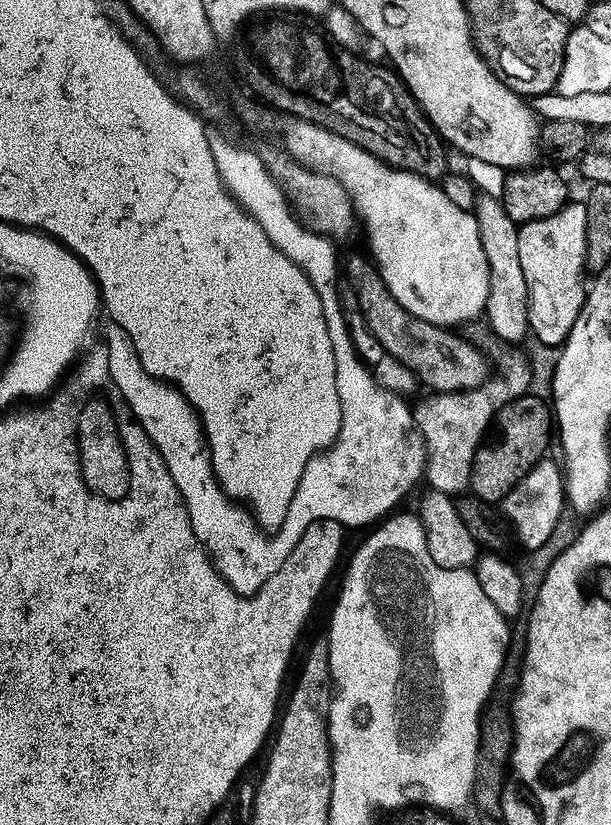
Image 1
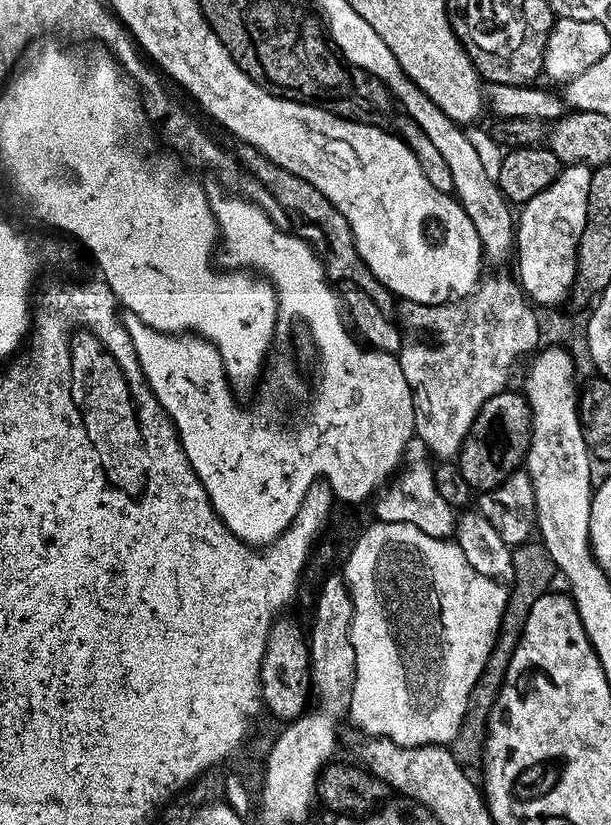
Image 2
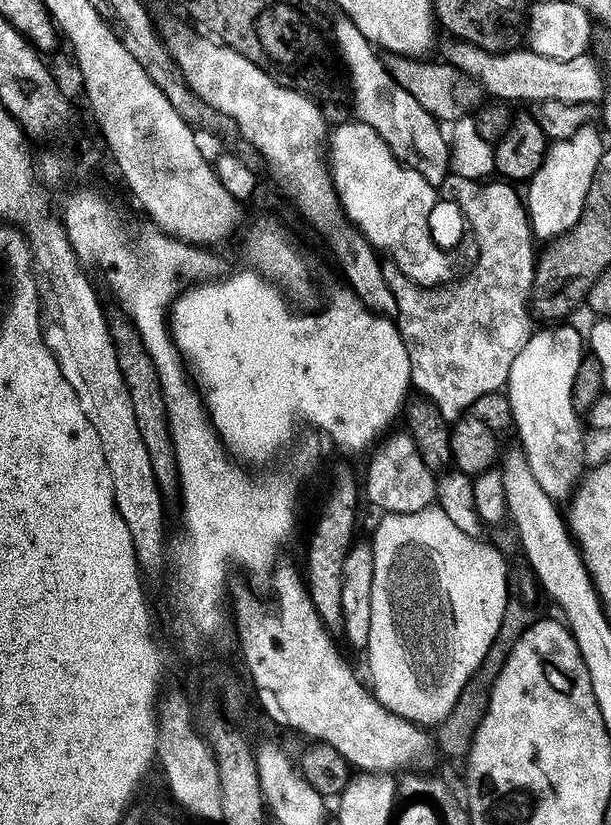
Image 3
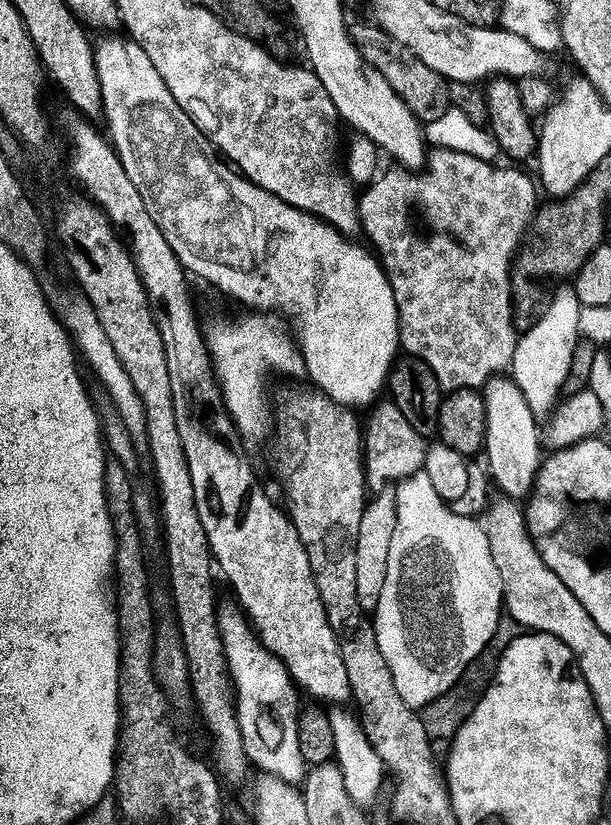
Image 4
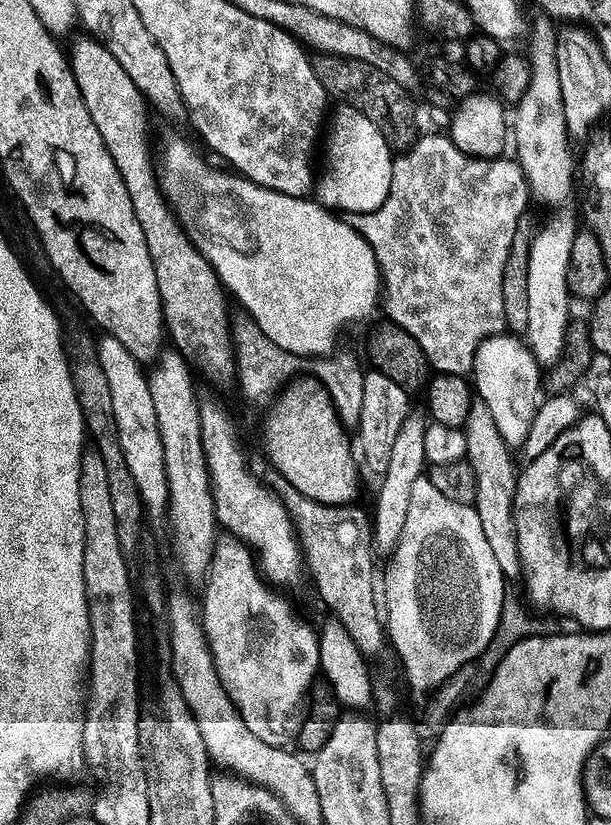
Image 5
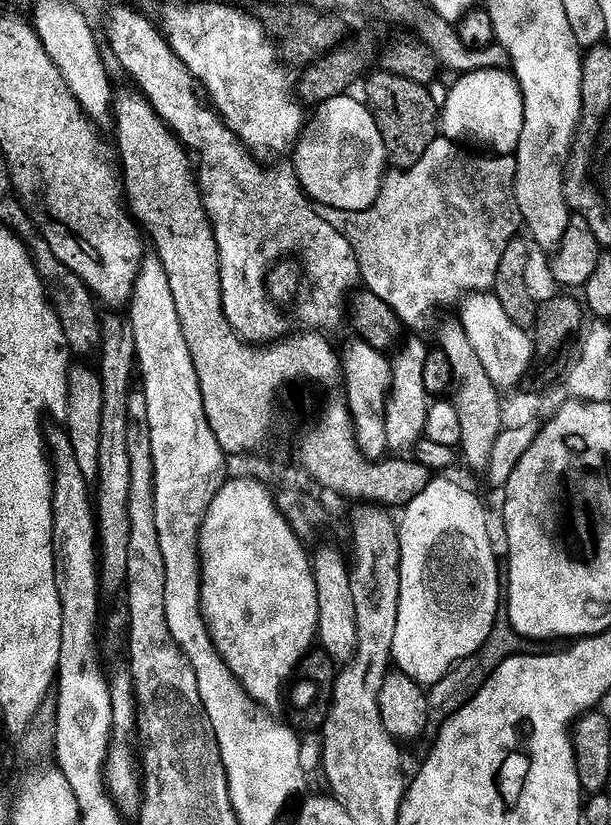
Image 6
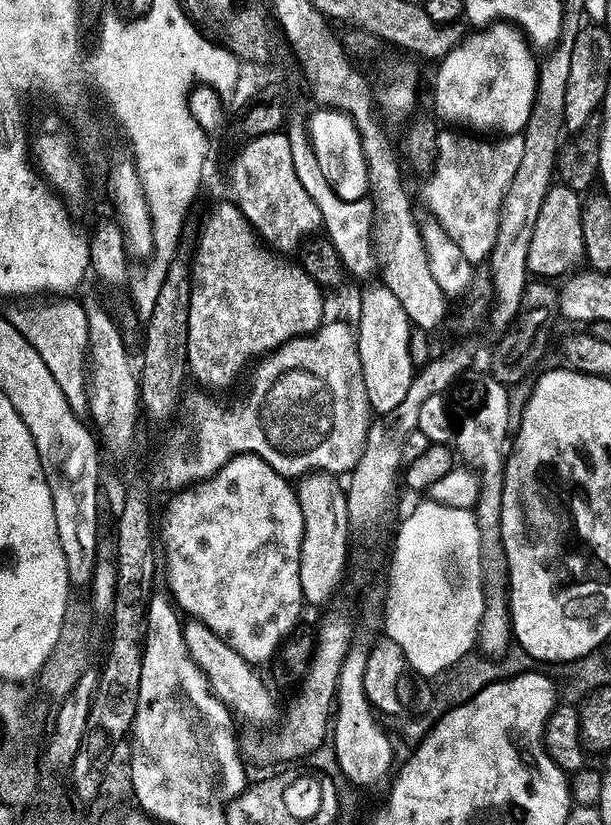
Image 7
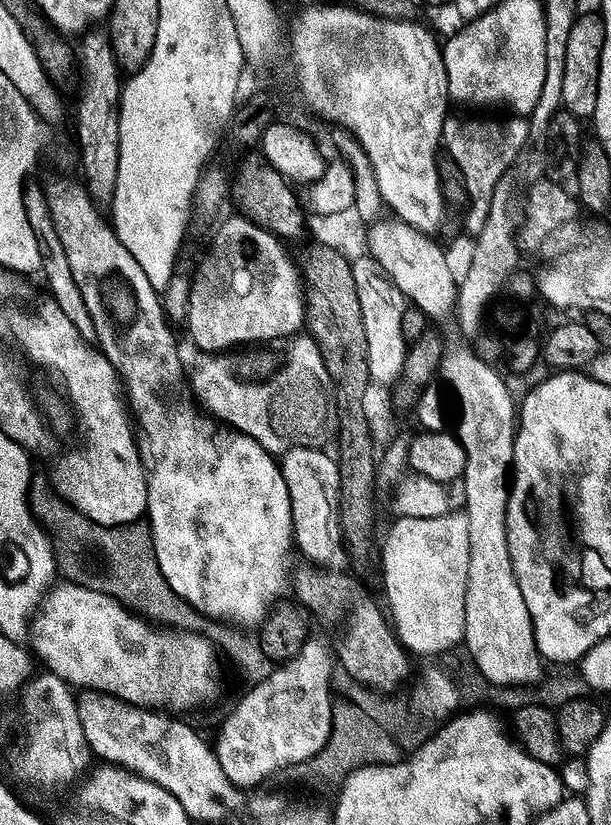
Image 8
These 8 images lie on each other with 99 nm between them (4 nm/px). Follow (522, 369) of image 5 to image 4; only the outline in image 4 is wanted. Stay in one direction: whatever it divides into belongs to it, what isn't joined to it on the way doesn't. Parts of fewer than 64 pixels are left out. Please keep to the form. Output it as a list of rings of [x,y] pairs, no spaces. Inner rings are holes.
[[[497,374],[482,389],[486,406],[486,434],[483,451],[488,452],[486,468],[491,479],[505,496],[524,498],[536,483],[536,473],[542,463],[542,428],[536,425],[537,413],[526,402],[516,381]]]

